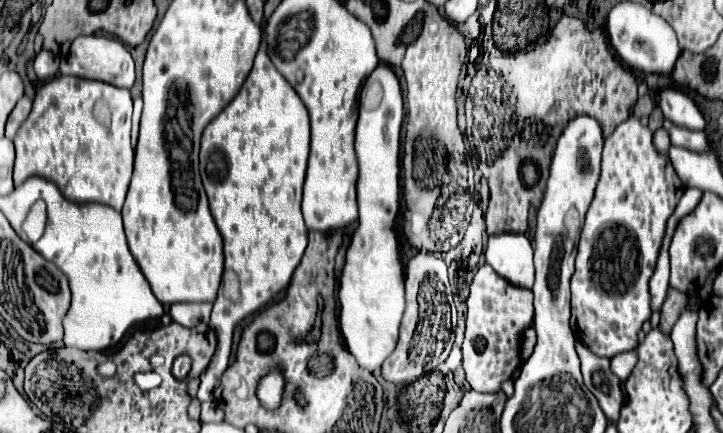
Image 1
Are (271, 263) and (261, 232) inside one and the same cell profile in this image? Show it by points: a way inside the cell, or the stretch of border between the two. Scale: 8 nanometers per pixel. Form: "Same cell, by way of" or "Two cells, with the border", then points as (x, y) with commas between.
Same cell, by way of (280, 249)

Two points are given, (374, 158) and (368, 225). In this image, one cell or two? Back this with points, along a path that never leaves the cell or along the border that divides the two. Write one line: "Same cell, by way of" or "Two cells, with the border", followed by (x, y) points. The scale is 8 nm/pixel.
Same cell, by way of (367, 192)

